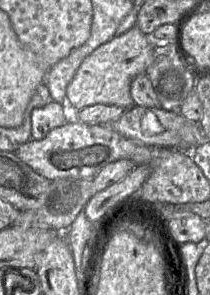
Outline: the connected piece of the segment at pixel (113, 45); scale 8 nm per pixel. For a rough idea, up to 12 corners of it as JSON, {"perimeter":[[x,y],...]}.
{"perimeter":[[136,25],[84,59],[67,86],[78,111],[125,110],[131,81],[153,62]]}

